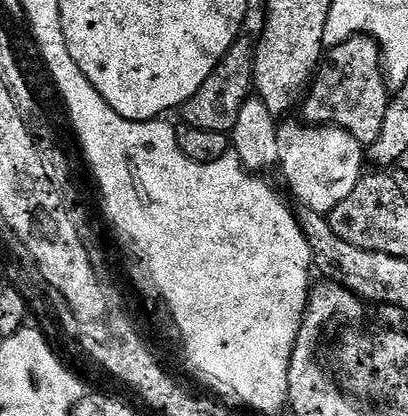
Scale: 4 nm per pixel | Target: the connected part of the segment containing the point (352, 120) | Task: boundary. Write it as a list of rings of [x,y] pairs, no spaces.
[[[356,34],[351,38],[345,39],[339,46],[329,47],[326,52],[326,59],[316,69],[310,81],[310,92],[311,88],[312,100],[322,111],[333,112],[338,118],[337,123],[341,127],[348,129],[357,140],[365,145],[371,146],[375,142],[388,109],[390,89],[384,78],[380,45],[371,36]]]

